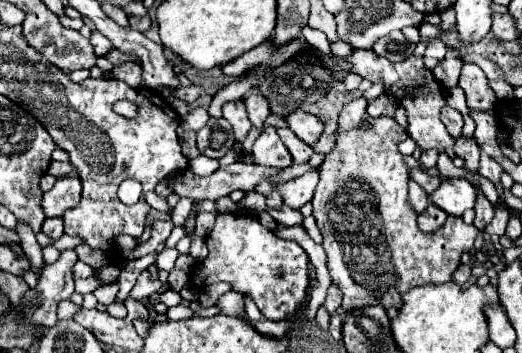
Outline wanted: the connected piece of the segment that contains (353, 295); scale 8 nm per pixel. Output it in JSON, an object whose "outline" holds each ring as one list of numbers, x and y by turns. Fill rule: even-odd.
{"outline":[[351,100,339,116,339,138,337,146,327,154,325,162,319,166,319,184,313,194,313,216,323,234,323,248,327,252,327,268,333,284,343,292,343,310,361,310,373,304,385,308,401,308,401,296,427,282,445,282,451,280,453,272,461,266,461,256,473,250,473,242,479,230,473,224,465,224,459,216,449,216,447,222,435,232,421,232,417,226,417,214,407,200,407,182,409,168,403,164,403,156,397,150,397,144,407,138,407,132,393,118,369,118,367,100],[361,120,371,122,371,130,361,132,357,124]]}

